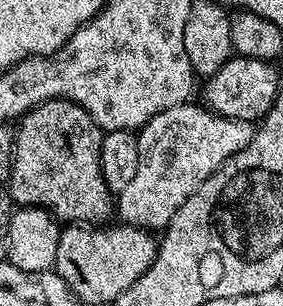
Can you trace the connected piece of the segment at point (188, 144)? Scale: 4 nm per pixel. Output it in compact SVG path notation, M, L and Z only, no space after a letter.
M185 103L154 115L139 130L138 171L130 179L126 191L118 195L118 217L125 225L135 225L137 229L162 231L174 219L174 211L226 163L246 143L250 143L254 132L251 121L239 121L233 117L223 117L212 112L203 104Z

